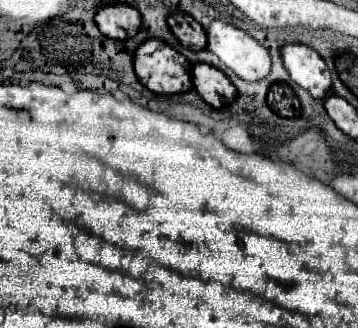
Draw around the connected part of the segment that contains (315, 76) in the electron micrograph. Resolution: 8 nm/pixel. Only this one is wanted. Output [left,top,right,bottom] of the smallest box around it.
[280,43,332,99]

